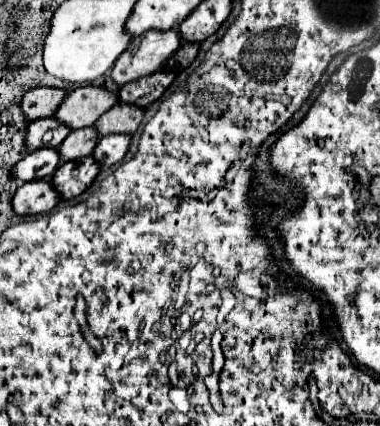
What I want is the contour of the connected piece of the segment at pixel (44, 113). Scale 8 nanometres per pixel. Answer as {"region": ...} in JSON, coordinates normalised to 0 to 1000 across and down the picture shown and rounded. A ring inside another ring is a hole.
{"region":[[[118,204],[76,209],[76,214],[61,223],[55,261],[66,265],[66,279],[71,279],[71,284],[139,275],[139,265],[150,261],[150,251],[155,251],[161,237],[171,232],[171,223],[176,223],[176,218],[171,218],[166,209],[118,209]]]}

